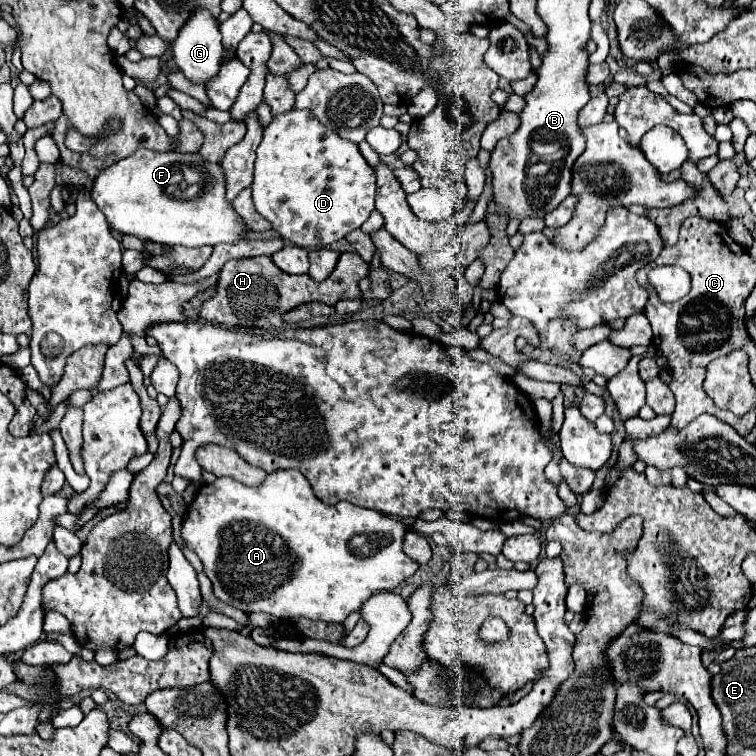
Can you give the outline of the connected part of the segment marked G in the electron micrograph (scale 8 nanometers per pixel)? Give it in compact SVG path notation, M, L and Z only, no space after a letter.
M198 8L194 14L190 14L186 26L182 26L178 38L172 42L172 54L176 66L186 74L188 80L206 84L210 78L218 74L220 58L222 58L222 34L218 28L218 20L208 10Z

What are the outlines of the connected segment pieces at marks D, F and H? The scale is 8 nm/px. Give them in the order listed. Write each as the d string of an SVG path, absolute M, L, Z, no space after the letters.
M290 110L276 116L264 128L262 142L256 150L252 200L258 214L262 214L284 240L302 248L324 248L344 238L368 220L374 210L374 194L376 176L358 146L326 130L310 110Z
M140 148L136 150L136 154L118 160L108 168L102 168L94 178L90 198L104 212L108 226L118 234L132 234L164 246L178 244L192 248L242 240L246 226L236 216L232 204L228 204L224 198L226 186L218 164L208 164L208 184L204 174L202 192L198 194L198 198L180 198L180 188L186 188L182 180L182 168L200 164L202 158L198 154Z
M344 252L330 274L330 278L322 282L314 282L308 274L292 276L278 266L274 266L270 256L258 258L242 258L230 260L224 264L218 282L214 286L216 294L200 306L198 318L222 328L254 328L254 330L270 330L270 328L284 328L284 314L296 306L308 302L324 302L334 306L338 300L344 298L362 298L362 290L358 282L370 274L370 266L356 254Z

